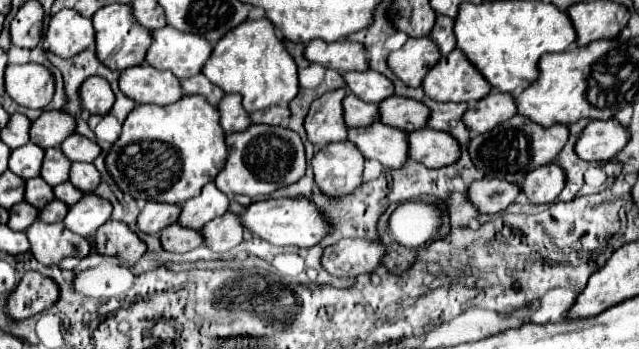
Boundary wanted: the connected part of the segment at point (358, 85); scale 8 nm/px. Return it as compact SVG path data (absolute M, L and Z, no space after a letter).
M368 70L368 72L348 72L344 74L346 86L350 92L360 96L366 102L380 104L388 96L394 94L394 84L384 74Z

